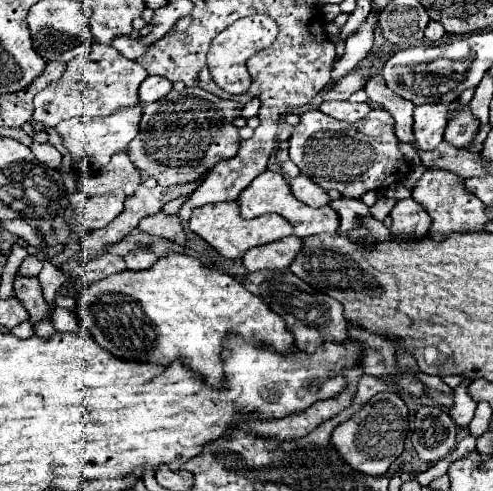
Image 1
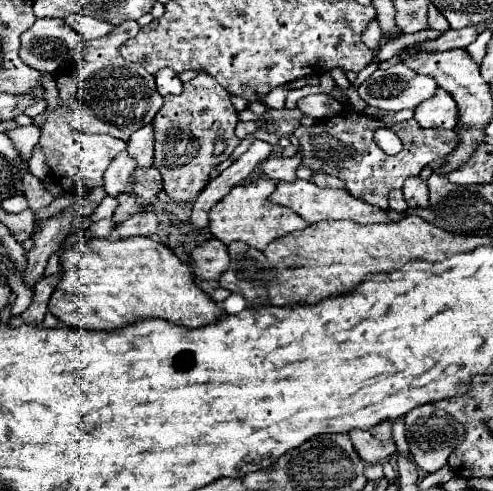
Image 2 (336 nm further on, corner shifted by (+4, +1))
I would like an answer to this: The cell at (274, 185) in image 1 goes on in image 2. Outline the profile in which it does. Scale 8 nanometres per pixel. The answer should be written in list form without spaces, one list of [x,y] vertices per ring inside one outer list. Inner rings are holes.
[[[295,180],[295,182],[277,182],[277,190],[271,196],[271,202],[287,206],[301,214],[307,224],[321,222],[321,220],[353,220],[357,224],[375,224],[375,222],[391,222],[387,212],[371,206],[355,196],[351,196],[347,190],[335,190],[335,188],[319,188],[309,180]]]

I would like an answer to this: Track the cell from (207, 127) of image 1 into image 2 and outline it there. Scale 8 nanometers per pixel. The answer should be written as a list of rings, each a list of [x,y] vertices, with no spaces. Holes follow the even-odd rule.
[[[201,72],[191,82],[185,82],[185,88],[179,96],[165,96],[165,104],[157,112],[155,124],[155,162],[153,166],[163,176],[163,190],[175,202],[191,202],[209,182],[211,170],[215,170],[231,152],[239,146],[235,136],[235,126],[239,122],[237,110],[231,104],[229,92],[215,82],[213,76]],[[217,140],[227,142],[227,150],[221,156],[213,156],[213,146]]]

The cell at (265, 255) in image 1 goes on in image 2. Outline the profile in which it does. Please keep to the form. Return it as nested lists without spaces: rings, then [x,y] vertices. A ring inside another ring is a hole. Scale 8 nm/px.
[[[209,238],[201,242],[191,252],[193,262],[193,276],[201,280],[219,280],[219,276],[229,266],[229,254],[225,250],[225,244],[217,238]]]

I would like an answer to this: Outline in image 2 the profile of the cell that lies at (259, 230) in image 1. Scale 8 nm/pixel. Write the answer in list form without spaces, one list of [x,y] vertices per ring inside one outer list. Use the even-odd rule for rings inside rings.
[[[259,178],[259,180],[245,182],[245,184],[231,188],[231,192],[221,202],[217,202],[209,212],[211,234],[215,238],[223,240],[225,244],[241,240],[241,242],[245,242],[257,250],[265,250],[267,244],[271,244],[273,240],[281,238],[289,232],[307,228],[307,222],[299,214],[295,214],[293,210],[289,210],[285,206],[273,204],[269,200],[273,190],[275,190],[275,182],[269,178]]]

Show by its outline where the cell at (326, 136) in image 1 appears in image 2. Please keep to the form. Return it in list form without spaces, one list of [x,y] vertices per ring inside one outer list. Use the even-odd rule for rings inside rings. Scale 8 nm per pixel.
[[[355,112],[319,120],[309,128],[299,126],[295,136],[299,138],[303,148],[303,164],[309,166],[313,172],[327,172],[331,176],[341,178],[347,184],[345,188],[355,198],[361,198],[373,206],[379,206],[381,210],[387,210],[387,194],[391,190],[401,188],[407,176],[419,176],[419,172],[427,164],[449,156],[449,152],[453,152],[453,148],[457,146],[455,130],[425,130],[415,120],[405,120],[391,126],[397,136],[403,136],[403,150],[395,156],[387,156],[373,140],[373,132],[381,126],[385,126],[381,120],[373,120]]]

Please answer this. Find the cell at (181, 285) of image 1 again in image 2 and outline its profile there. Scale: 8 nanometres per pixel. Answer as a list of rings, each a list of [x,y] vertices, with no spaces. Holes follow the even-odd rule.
[[[87,236],[75,242],[71,248],[61,252],[61,282],[51,294],[49,310],[67,326],[87,328],[87,330],[113,330],[133,322],[137,316],[165,318],[177,326],[197,328],[209,322],[215,322],[221,316],[219,304],[215,304],[201,288],[195,286],[195,280],[189,272],[189,266],[183,264],[167,246],[153,242],[151,238],[131,236],[131,238],[93,238]]]

